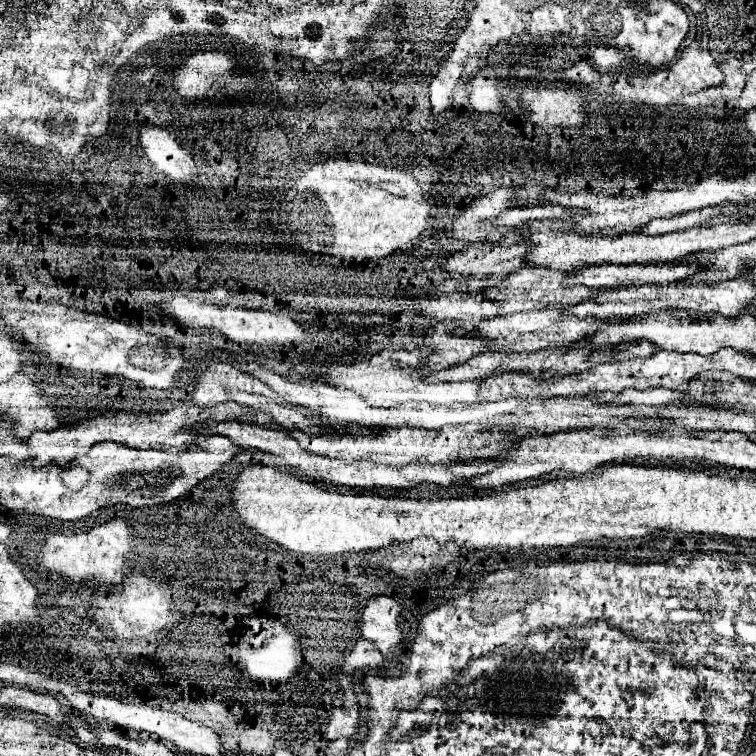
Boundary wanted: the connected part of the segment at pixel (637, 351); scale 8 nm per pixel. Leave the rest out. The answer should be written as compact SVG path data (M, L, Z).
M638 340L632 344L632 350L634 350L634 356L640 356L640 358L650 358L654 352L656 352L656 346L648 340Z

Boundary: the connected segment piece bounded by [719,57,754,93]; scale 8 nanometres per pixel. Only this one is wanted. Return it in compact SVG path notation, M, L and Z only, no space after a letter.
M731 57L720 63L719 67L725 76L722 85L732 85L737 82L742 93L746 78L754 70L754 60L743 61Z

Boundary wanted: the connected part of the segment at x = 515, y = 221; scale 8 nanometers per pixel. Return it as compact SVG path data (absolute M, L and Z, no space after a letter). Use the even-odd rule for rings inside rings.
M514 208L514 210L508 210L504 214L500 214L494 224L496 226L518 226L526 222L526 208Z

